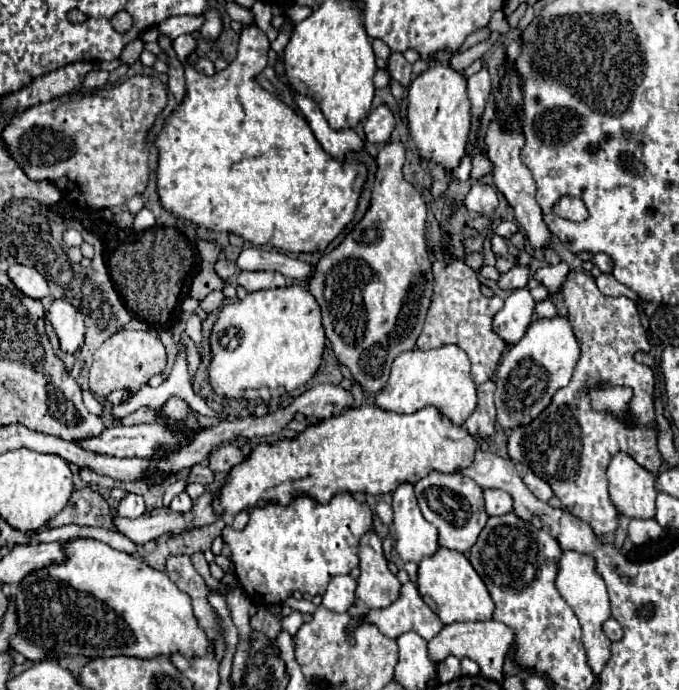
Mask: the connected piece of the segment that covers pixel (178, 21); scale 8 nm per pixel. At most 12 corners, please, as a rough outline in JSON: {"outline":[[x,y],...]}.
{"outline":[[172,15],[158,29],[176,39],[194,33],[204,17]]}

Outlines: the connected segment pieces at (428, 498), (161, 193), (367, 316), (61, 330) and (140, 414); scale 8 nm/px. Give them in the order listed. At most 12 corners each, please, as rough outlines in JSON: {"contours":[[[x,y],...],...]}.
{"contours":[[[432,471],[414,485],[440,547],[468,553],[486,525],[482,487]],[[270,39],[200,75],[156,135],[160,205],[322,253],[366,167],[258,85]],[[386,143],[366,215],[308,291],[370,393],[416,349],[426,205]],[[64,299],[52,303],[48,321],[64,353],[84,343],[84,319]],[[142,407],[122,419],[122,425],[164,423],[156,409]]]}

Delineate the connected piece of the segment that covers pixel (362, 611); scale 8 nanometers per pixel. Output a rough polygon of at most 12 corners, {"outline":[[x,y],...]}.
{"outline":[[374,531],[360,541],[360,577],[348,609],[348,641],[372,609],[400,593],[382,541]]}

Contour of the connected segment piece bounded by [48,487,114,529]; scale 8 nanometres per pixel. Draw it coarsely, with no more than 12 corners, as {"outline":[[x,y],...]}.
{"outline":[[90,487],[74,491],[48,523],[112,529],[108,503]]}

